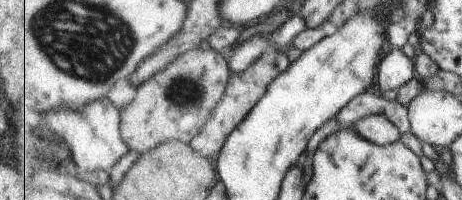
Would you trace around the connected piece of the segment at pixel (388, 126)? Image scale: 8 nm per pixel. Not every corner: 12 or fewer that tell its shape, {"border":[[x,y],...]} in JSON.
{"border":[[382,114],[351,121],[361,136],[379,146],[397,142],[398,126]]}

